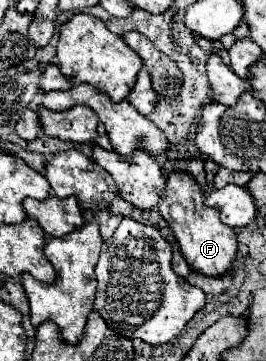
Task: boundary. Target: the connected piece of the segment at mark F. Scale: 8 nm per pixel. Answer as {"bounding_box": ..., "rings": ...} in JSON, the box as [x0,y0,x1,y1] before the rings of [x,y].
{"bounding_box":[157,170,237,276],"rings":[[[173,170],[167,174],[165,190],[161,202],[157,204],[161,216],[171,226],[181,254],[191,264],[193,270],[203,272],[207,276],[221,276],[233,268],[235,254],[237,254],[237,234],[233,228],[225,226],[219,220],[217,210],[205,206],[205,194],[195,178],[183,170]]]}

